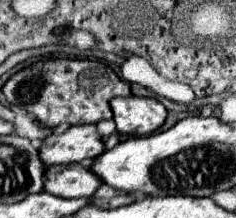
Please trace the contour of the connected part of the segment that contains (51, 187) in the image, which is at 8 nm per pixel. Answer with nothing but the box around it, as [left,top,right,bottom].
[44,165,102,199]

